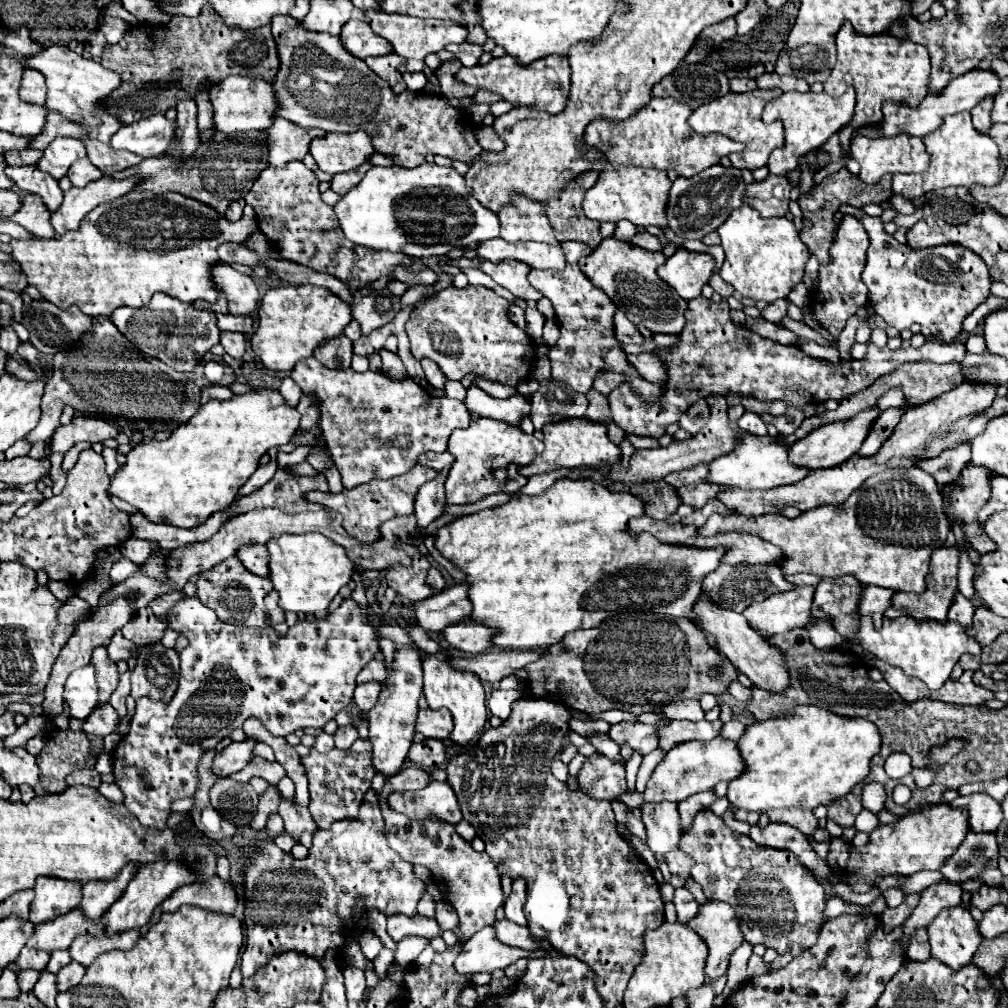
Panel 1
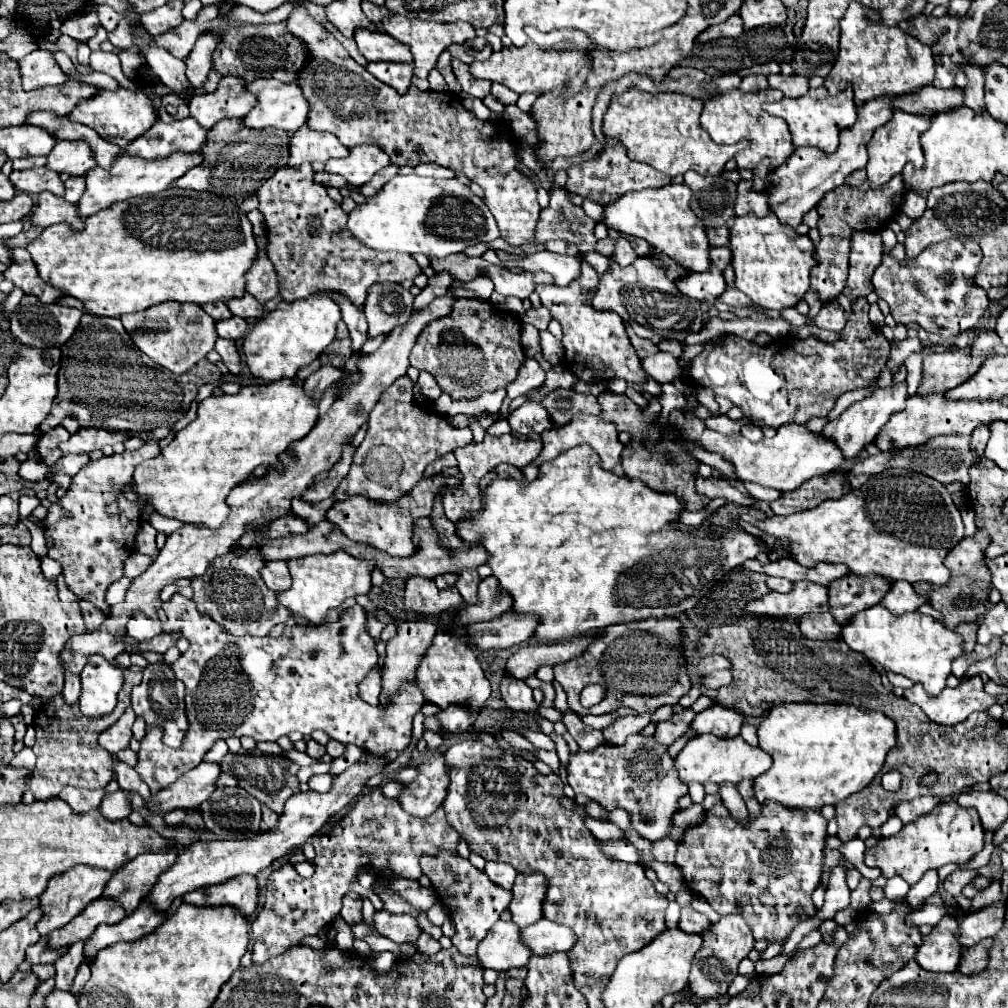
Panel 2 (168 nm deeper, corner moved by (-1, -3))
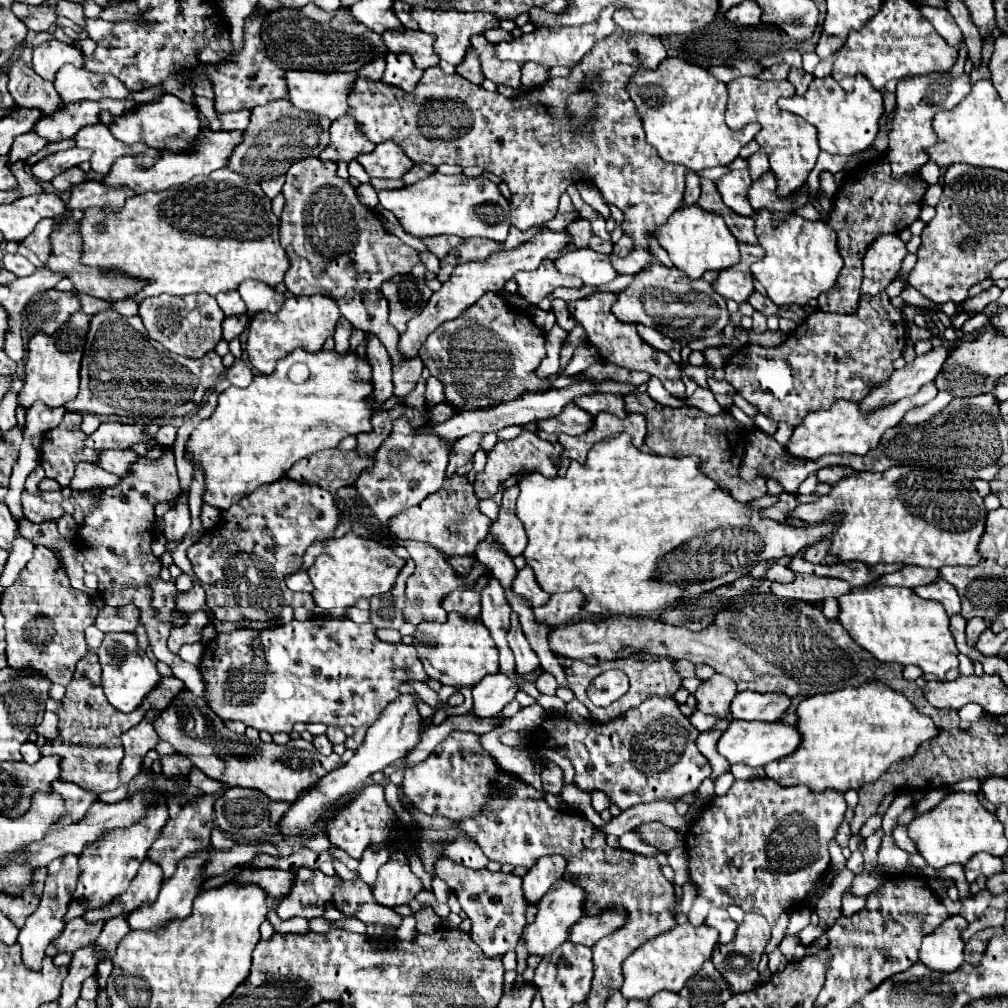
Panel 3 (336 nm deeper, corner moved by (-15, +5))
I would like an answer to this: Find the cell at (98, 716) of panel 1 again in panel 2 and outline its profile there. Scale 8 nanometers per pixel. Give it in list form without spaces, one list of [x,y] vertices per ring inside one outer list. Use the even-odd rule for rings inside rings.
[[[129,707],[123,717],[113,725],[109,727],[107,731],[103,731],[99,735],[99,745],[105,747],[111,755],[117,755],[121,749],[127,749],[129,747],[129,741],[131,741],[131,727],[133,727],[133,721],[135,721],[135,711]]]

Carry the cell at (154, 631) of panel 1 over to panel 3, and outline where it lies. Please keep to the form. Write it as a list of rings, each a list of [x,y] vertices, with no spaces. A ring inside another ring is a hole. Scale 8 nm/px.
[[[173,629],[173,631],[169,633],[167,647],[169,647],[173,653],[177,653],[183,643],[195,643],[195,641],[199,641],[199,639],[201,639],[199,633],[183,633],[181,629]]]

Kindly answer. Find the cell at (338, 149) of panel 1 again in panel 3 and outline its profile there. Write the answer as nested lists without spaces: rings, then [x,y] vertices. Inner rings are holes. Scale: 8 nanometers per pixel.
[[[379,143],[371,153],[359,155],[357,161],[363,165],[369,177],[381,179],[401,179],[405,171],[409,171],[415,163],[403,155],[403,149],[397,143]]]

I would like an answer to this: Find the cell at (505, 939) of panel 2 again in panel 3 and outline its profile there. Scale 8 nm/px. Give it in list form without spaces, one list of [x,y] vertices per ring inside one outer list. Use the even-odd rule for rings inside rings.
[[[559,879],[559,883],[553,883],[547,895],[539,901],[535,921],[523,927],[523,933],[519,939],[525,943],[531,955],[541,955],[541,957],[549,955],[555,947],[559,947],[559,943],[567,941],[569,927],[581,917],[583,917],[583,889],[571,881]]]

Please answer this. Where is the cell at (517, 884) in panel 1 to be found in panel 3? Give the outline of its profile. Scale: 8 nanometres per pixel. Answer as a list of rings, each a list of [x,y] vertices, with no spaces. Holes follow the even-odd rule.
[[[559,855],[541,857],[523,877],[523,891],[529,903],[539,903],[539,899],[549,891],[549,887],[565,875],[565,859]]]

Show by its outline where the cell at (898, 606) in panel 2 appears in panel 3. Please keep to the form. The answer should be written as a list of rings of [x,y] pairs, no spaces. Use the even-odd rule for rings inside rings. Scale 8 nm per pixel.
[[[937,579],[937,581],[929,583],[929,585],[915,587],[913,591],[915,591],[919,597],[923,597],[923,599],[935,599],[935,601],[941,601],[943,607],[945,607],[945,611],[947,611],[949,615],[959,613],[959,607],[961,607],[961,603],[959,603],[959,595],[957,595],[955,587],[953,587],[951,583],[947,583],[947,581]]]

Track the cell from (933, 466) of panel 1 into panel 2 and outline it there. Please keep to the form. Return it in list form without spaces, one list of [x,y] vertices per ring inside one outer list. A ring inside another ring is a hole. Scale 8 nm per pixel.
[[[985,425],[985,427],[977,427],[977,429],[973,431],[973,435],[971,435],[973,451],[975,451],[977,455],[983,455],[987,441],[989,441],[989,425]]]

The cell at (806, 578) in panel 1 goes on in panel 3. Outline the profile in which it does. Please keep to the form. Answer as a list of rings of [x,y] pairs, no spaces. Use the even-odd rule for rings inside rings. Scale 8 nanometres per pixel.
[[[779,563],[772,564],[769,571],[765,573],[765,577],[769,581],[779,581],[779,583],[791,583],[791,579],[795,579],[795,575],[785,565],[779,565]]]

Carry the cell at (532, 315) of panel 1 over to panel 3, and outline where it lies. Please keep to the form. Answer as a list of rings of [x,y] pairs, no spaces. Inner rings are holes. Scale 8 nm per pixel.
[[[553,301],[553,313],[557,317],[559,327],[563,327],[565,331],[571,331],[573,327],[569,327],[569,309],[565,301]]]

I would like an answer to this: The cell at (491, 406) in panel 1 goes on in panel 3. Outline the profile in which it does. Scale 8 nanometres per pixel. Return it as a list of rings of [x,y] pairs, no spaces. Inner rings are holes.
[[[573,403],[565,405],[563,411],[557,417],[549,417],[549,419],[541,419],[537,421],[537,429],[545,431],[545,433],[567,433],[567,435],[581,435],[583,431],[587,431],[587,427],[591,427],[591,415],[587,415],[587,411],[575,407]]]

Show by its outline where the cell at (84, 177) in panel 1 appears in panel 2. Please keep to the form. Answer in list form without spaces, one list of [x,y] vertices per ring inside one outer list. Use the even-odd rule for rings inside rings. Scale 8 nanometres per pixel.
[[[69,177],[65,179],[65,199],[69,203],[77,203],[77,199],[81,199],[85,191],[85,179],[83,177]]]

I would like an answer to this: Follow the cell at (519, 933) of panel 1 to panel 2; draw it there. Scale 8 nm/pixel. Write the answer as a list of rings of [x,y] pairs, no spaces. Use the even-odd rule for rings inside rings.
[[[539,919],[537,923],[523,929],[523,941],[535,955],[551,955],[557,951],[567,953],[577,941],[577,935],[573,935],[573,931],[569,931],[565,925],[553,923],[549,919]]]

